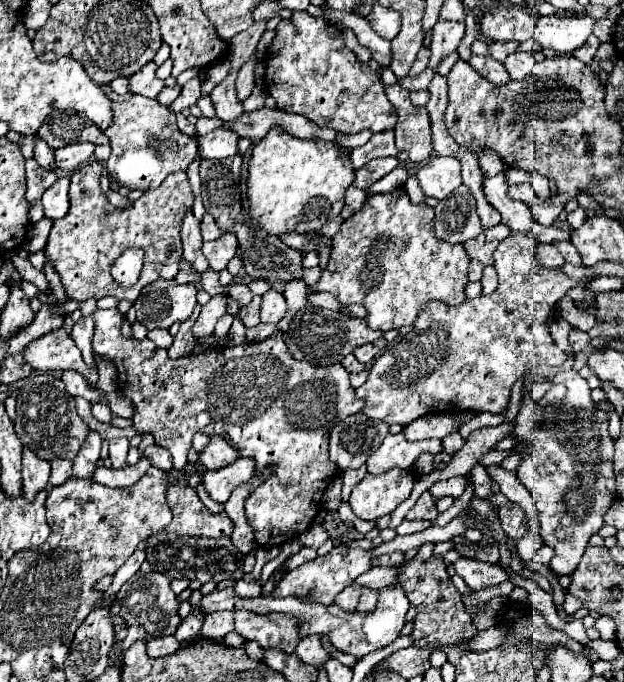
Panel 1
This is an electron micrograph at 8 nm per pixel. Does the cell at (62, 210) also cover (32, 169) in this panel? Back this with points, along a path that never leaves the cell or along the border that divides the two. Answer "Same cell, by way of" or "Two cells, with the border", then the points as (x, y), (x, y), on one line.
Two cells, with the border (45, 217), (42, 204), (42, 196), (44, 195), (44, 192), (48, 190), (48, 188), (51, 188), (56, 183), (56, 180), (58, 180), (58, 178)

